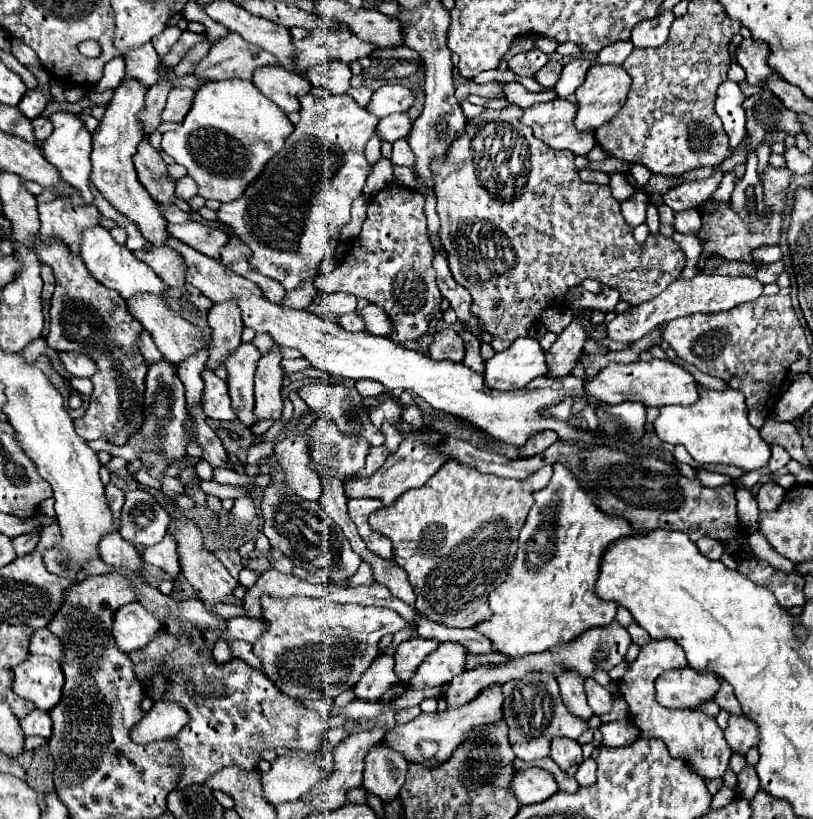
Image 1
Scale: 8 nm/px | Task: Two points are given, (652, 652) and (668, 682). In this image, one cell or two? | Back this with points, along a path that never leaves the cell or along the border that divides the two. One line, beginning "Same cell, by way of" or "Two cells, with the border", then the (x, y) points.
Two cells, with the border (679, 709), (669, 709), (657, 703), (654, 682), (657, 680), (657, 677), (660, 677), (668, 670), (680, 669), (688, 664)

